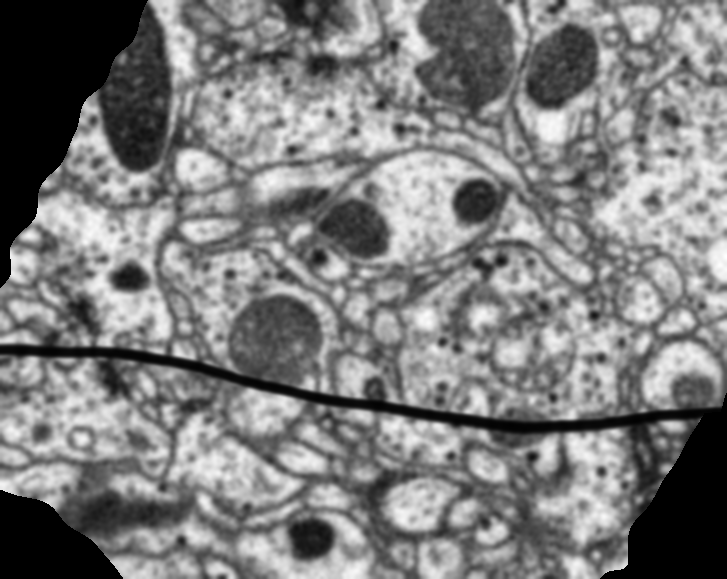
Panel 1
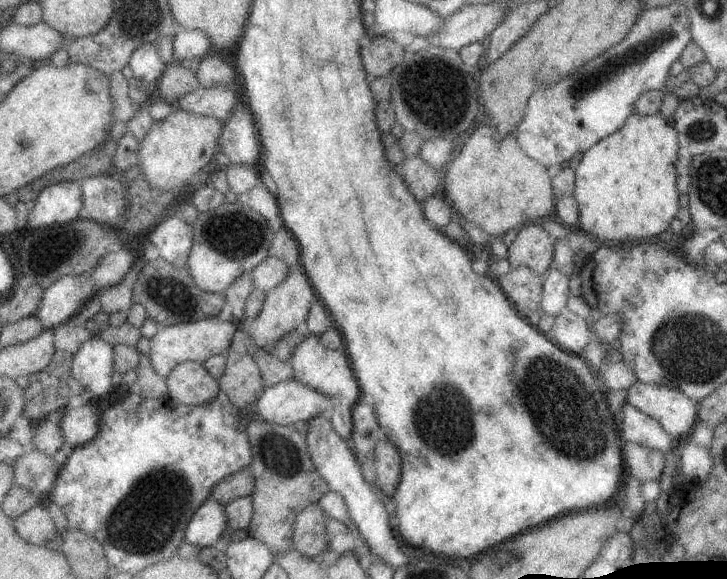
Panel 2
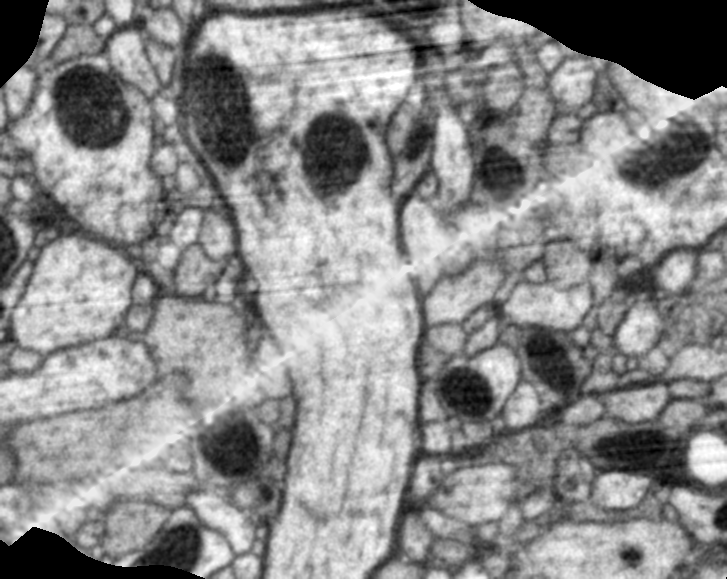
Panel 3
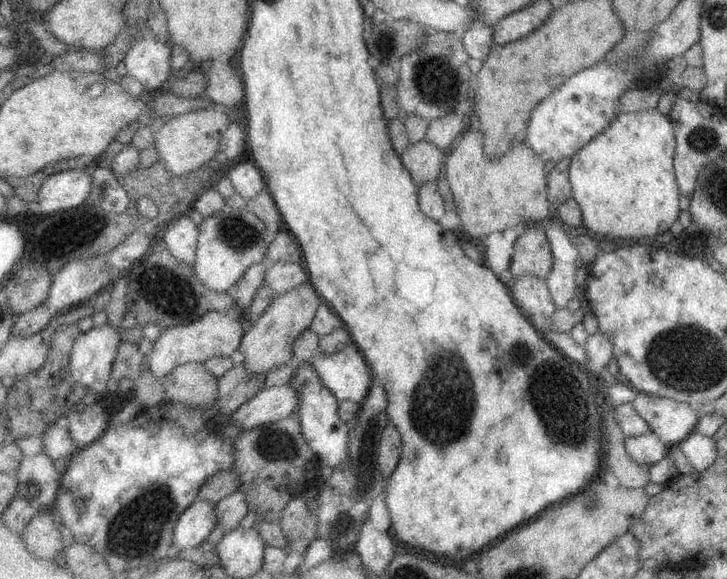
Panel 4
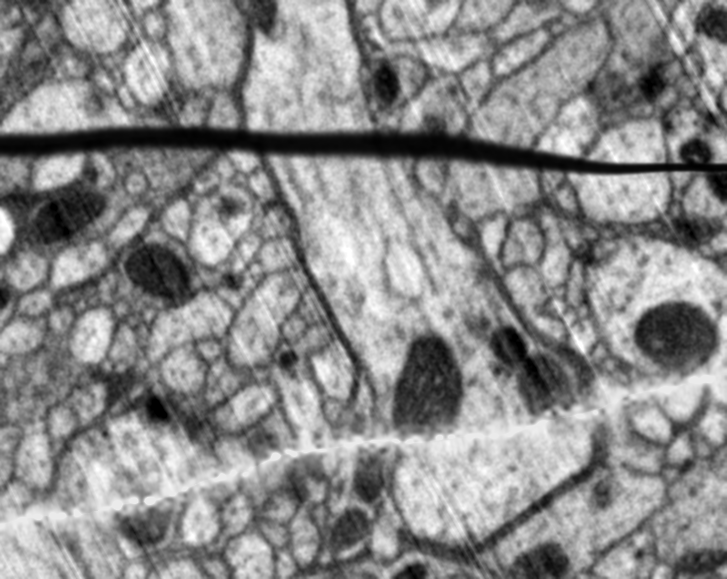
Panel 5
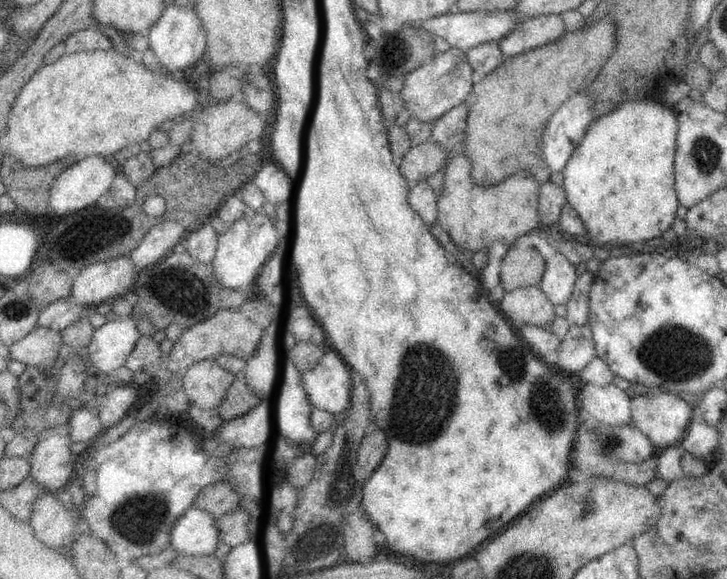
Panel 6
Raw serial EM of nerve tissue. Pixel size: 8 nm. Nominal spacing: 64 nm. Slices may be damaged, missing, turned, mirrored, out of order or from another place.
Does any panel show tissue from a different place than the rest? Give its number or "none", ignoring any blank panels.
1

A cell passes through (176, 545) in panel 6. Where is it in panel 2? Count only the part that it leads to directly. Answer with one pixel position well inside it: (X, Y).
(206, 529)

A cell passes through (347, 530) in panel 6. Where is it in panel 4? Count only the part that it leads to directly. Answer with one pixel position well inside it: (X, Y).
(375, 550)

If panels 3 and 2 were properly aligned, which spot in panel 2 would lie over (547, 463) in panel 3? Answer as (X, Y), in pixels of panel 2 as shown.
(133, 200)

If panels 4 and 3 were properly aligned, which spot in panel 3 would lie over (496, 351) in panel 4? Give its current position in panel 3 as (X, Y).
(271, 190)

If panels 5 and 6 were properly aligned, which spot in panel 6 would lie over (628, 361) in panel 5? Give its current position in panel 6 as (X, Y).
(629, 378)

